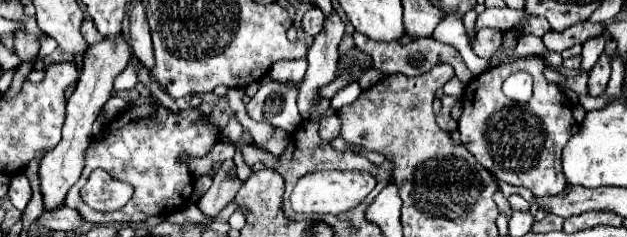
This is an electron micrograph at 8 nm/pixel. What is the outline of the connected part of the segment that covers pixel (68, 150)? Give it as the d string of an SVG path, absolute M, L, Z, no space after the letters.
M124 37L116 39L116 43L104 39L102 43L90 45L88 59L84 59L84 69L78 79L76 91L70 95L66 105L66 123L62 127L62 139L52 149L52 153L48 153L40 163L40 179L42 179L40 189L46 209L56 209L64 201L64 195L70 191L70 187L78 181L84 167L84 151L92 139L92 125L100 115L104 103L112 97L114 79L124 71L128 61L130 61L130 51Z

